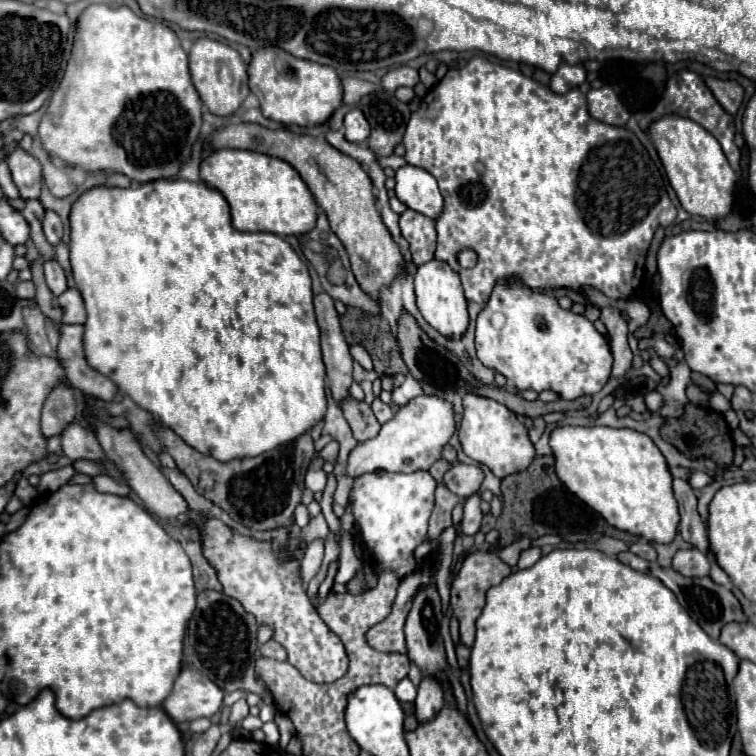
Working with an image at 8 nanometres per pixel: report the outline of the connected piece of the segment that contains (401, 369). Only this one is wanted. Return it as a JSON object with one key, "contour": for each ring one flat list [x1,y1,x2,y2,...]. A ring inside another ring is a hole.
{"contour":[[348,307,346,315,340,319,346,341,350,345,362,345,370,353,374,361,374,371,378,375,408,375,396,339,390,333,390,327,382,315,372,317,360,309]]}

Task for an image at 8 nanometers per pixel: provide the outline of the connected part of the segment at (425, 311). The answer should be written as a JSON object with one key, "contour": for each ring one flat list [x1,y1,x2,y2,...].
{"contour":[[436,259,420,265,414,275,414,287,416,287,416,305,426,323,434,327,440,335,446,335,450,339,460,339,460,335,464,335,464,331,468,329,468,309,462,283,458,275,450,269,450,265]]}

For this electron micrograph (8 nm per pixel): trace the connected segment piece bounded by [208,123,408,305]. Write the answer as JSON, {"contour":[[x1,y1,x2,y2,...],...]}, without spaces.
{"contour":[[238,123,228,125,212,133,208,141,214,149,250,149,258,151,270,157,278,157,286,163,290,163,302,177,302,181,308,185,310,193,314,195,316,203,324,209,330,229,336,233,336,237,342,241,350,263,352,273,356,275,356,281,360,283,362,291,370,295,380,305,380,289,390,287,394,279,406,275,406,259,400,253,400,247,394,243,392,235,388,233,386,225,382,223,380,211,376,209,376,199,372,193,372,181,368,173,362,169,358,161,352,157,340,153,330,143,310,137,310,135,298,135,288,129,266,129,256,123]]}

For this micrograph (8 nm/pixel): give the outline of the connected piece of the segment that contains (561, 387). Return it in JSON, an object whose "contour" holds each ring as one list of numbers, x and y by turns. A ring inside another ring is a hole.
{"contour":[[516,279,508,285,500,281,480,311,476,319,476,351,486,367,502,373,518,391,554,391,562,399,598,393,612,369,606,337,584,315,560,309,554,297,534,293]]}

